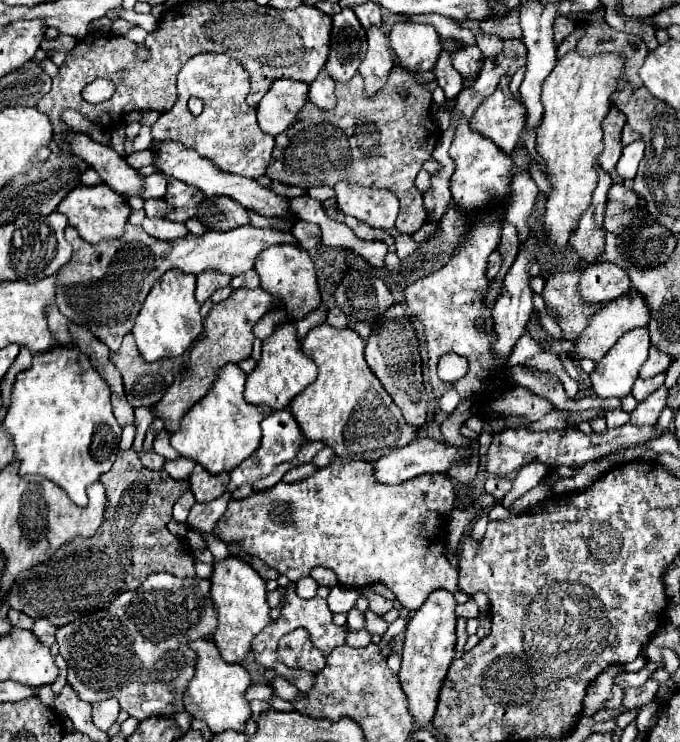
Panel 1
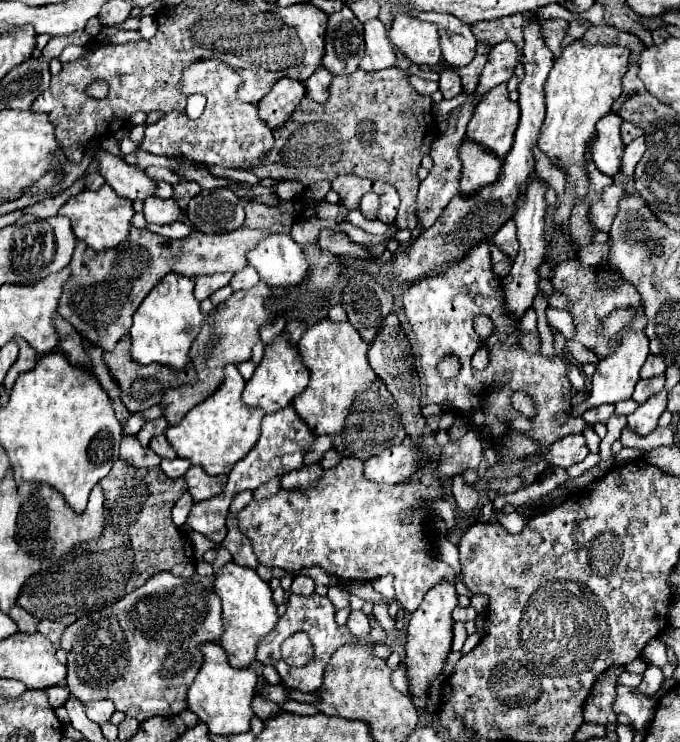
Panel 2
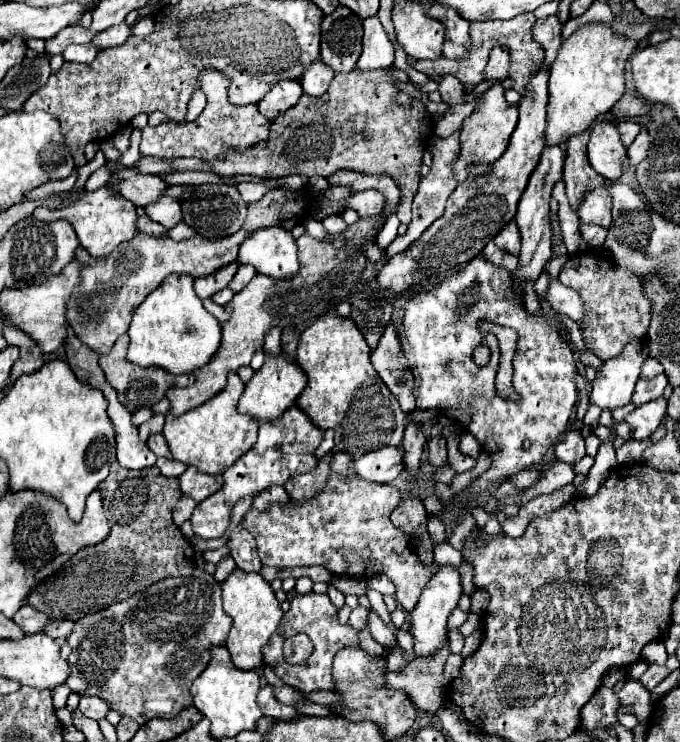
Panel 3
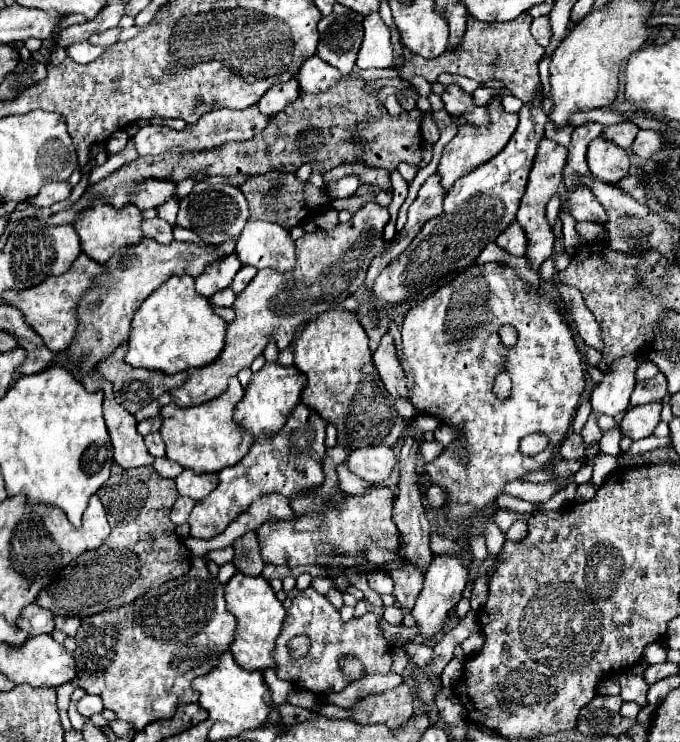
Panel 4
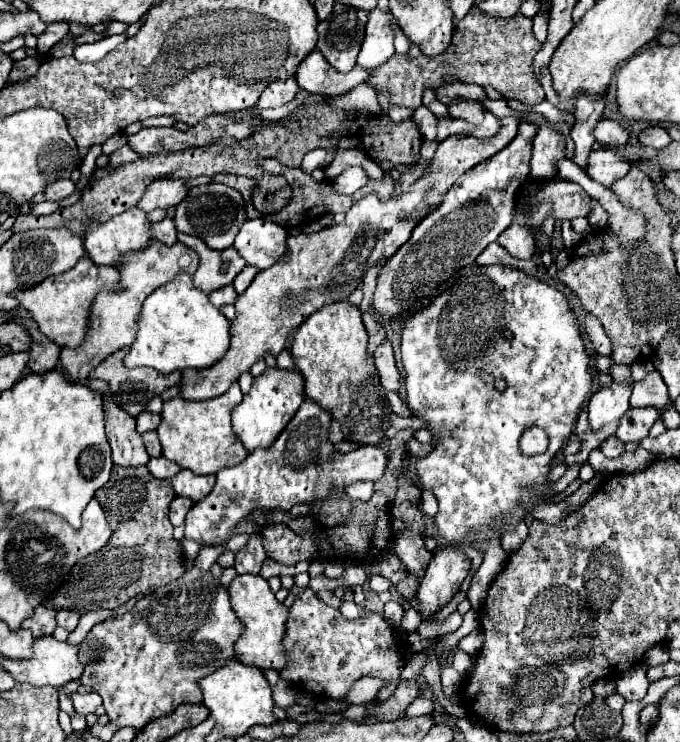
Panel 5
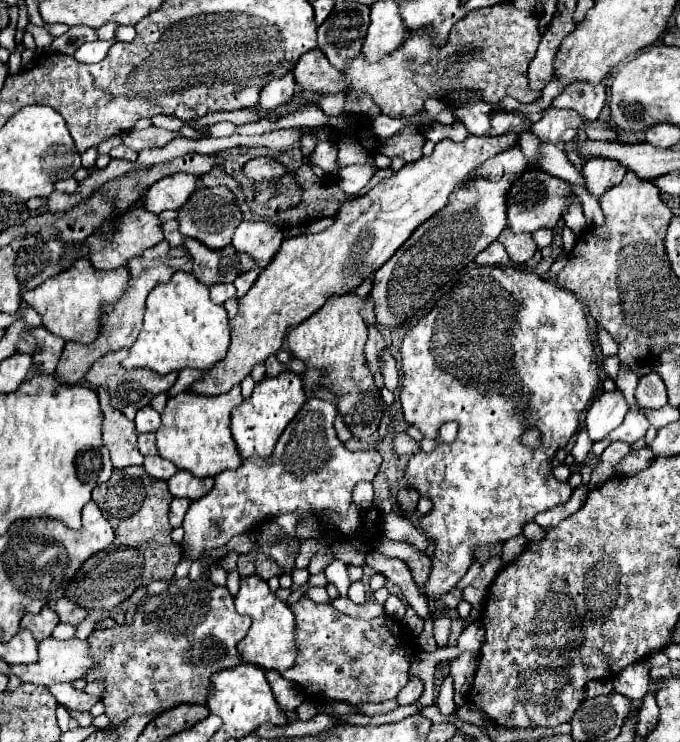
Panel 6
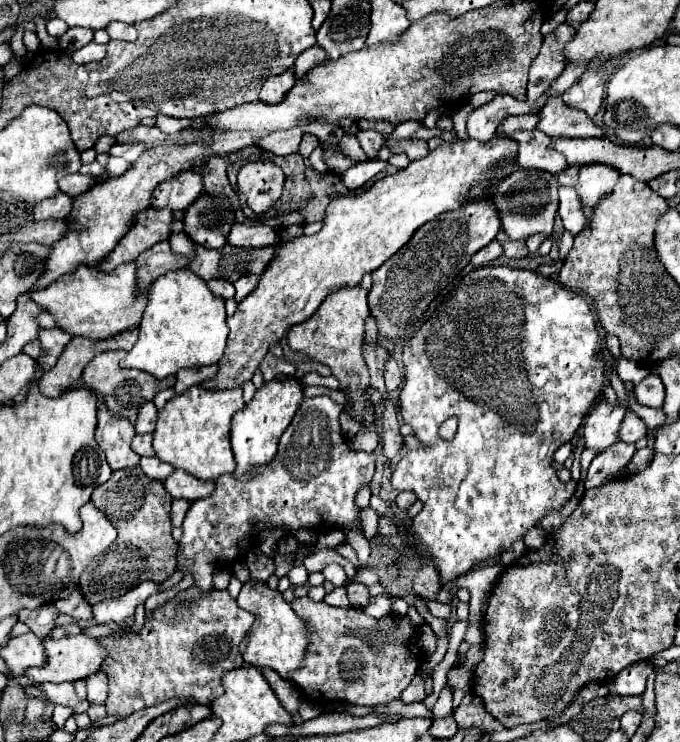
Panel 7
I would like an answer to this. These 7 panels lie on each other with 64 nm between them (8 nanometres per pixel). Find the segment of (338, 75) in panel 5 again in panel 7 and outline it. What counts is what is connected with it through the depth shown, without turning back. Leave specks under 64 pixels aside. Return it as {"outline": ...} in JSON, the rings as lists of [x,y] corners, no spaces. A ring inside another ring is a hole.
{"outline":[[[312,46],[312,48],[308,48],[308,50],[306,50],[304,54],[300,54],[300,56],[296,58],[296,62],[294,62],[296,78],[302,78],[310,68],[322,64],[324,60],[326,60],[326,52],[324,52],[324,48],[320,48],[320,46]]]}

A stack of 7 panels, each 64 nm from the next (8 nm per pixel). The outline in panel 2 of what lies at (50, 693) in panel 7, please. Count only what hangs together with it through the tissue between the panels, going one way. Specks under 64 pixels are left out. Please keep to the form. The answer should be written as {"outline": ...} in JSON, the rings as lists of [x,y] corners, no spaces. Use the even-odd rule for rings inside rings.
{"outline":[[[90,700],[90,702],[82,702],[86,716],[90,720],[94,720],[96,724],[102,724],[106,720],[110,720],[112,712],[114,712],[114,704],[112,700]]]}

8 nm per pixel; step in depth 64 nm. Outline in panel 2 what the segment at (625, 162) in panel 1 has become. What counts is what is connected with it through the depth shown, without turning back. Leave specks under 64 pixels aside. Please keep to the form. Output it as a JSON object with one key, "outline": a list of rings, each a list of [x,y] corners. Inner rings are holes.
{"outline":[[[644,136],[636,138],[632,144],[626,146],[626,152],[624,152],[624,158],[622,158],[622,170],[620,170],[624,176],[634,174],[634,166],[640,162],[644,150],[646,150],[646,138]]]}

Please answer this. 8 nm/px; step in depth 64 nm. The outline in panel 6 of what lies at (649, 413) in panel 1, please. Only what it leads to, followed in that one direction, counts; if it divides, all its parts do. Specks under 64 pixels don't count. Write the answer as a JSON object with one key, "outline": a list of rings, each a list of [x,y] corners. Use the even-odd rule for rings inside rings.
{"outline":[[[628,412],[620,428],[616,428],[616,432],[611,432],[604,440],[594,443],[590,452],[600,456],[604,449],[614,441],[622,440],[626,444],[634,444],[636,440],[644,438],[646,430],[648,430],[646,416],[642,412]]]}

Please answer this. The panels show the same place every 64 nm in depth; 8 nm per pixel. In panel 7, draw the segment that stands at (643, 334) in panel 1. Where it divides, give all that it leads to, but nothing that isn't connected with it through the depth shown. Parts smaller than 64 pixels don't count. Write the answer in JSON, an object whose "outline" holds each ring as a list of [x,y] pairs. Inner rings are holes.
{"outline":[[[598,402],[590,414],[584,420],[582,426],[582,438],[586,442],[588,450],[596,450],[596,454],[608,450],[612,444],[616,444],[622,418],[626,414],[626,408],[622,404],[610,406],[608,402]]]}

